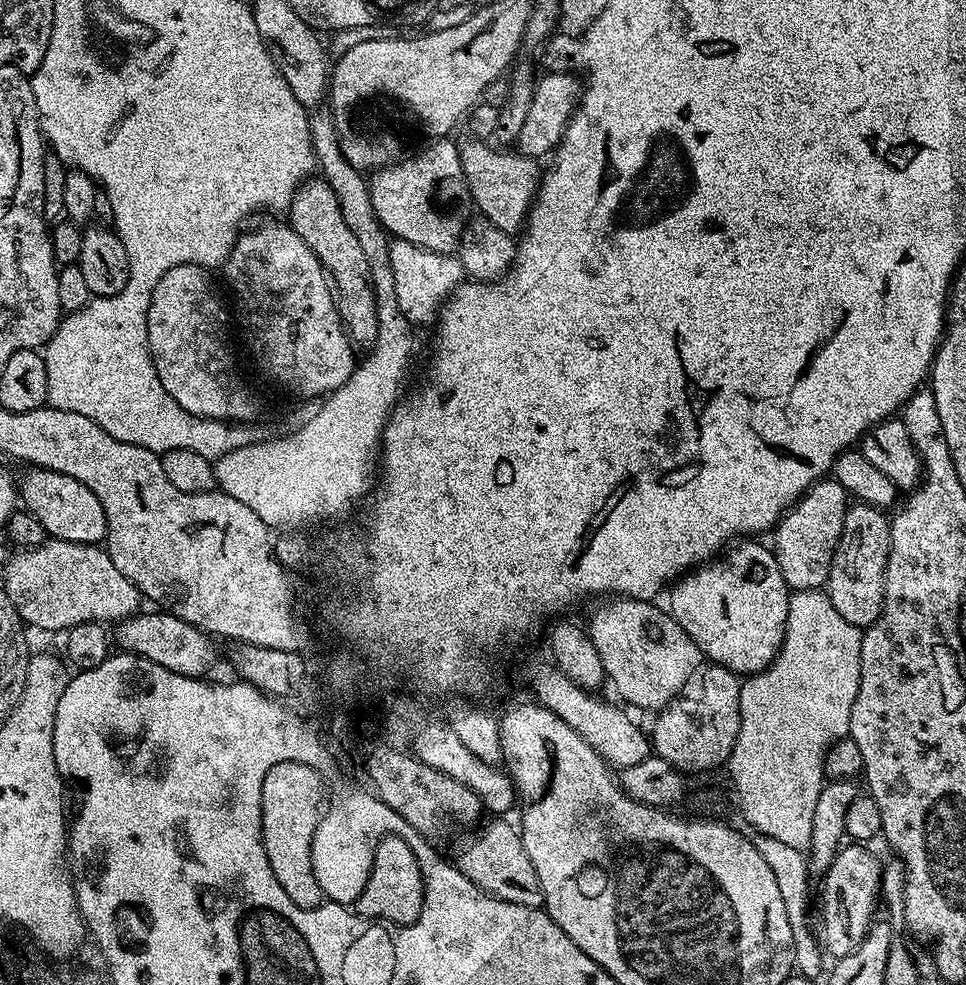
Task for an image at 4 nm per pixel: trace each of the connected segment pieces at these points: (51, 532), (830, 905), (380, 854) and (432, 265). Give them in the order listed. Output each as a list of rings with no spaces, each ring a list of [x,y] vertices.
[[[49,468],[27,469],[24,480],[19,481],[18,492],[22,504],[38,522],[42,522],[45,533],[57,540],[69,540],[79,544],[99,545],[108,535],[106,514],[102,502],[82,482]]]
[[[848,842],[837,852],[834,862],[823,873],[824,880],[824,925],[818,929],[818,940],[823,951],[832,958],[839,958],[850,954],[854,946],[862,940],[872,925],[876,912],[876,899],[880,896],[880,860],[871,852],[871,847],[860,842]]]
[[[390,833],[382,839],[374,854],[374,864],[366,886],[353,911],[371,920],[384,920],[396,925],[413,925],[421,917],[427,888],[423,884],[424,869],[418,866],[418,854],[399,834]]]
[[[393,239],[389,243],[391,269],[394,270],[395,293],[398,306],[413,324],[429,322],[437,315],[440,305],[463,283],[466,273],[459,257],[449,253],[426,250],[405,240]]]

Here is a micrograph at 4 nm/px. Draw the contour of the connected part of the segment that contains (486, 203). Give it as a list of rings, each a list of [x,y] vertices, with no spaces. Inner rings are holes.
[[[461,139],[458,144],[467,195],[470,200],[472,196],[473,202],[480,207],[479,215],[498,226],[498,230],[509,234],[519,233],[526,223],[526,213],[534,200],[542,175],[541,165],[535,159],[520,155],[516,150],[487,148],[483,139],[467,139]]]

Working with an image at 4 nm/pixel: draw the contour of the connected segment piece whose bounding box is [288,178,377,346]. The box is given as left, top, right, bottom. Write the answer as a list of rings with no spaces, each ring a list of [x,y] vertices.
[[[320,178],[305,181],[296,189],[288,209],[288,224],[312,250],[329,275],[337,296],[337,308],[349,339],[355,345],[370,346],[377,338],[376,295],[369,262],[358,238],[342,218],[336,191]]]

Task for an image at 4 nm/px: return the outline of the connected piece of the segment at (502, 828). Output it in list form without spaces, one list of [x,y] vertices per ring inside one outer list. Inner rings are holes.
[[[508,818],[488,819],[475,829],[477,832],[473,836],[465,838],[464,845],[454,855],[455,867],[466,874],[474,886],[494,898],[514,902],[518,906],[541,907],[544,902],[542,886],[538,882],[534,862],[530,862],[530,854],[526,854],[526,846],[522,846],[519,827],[513,821],[511,824]]]

